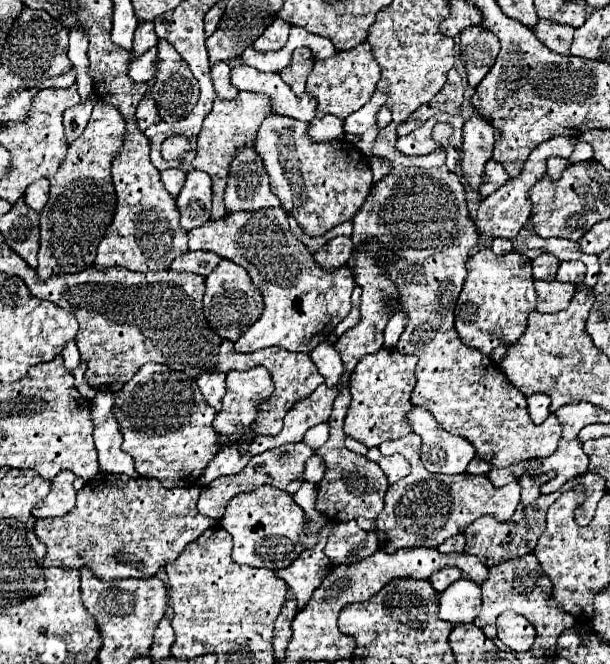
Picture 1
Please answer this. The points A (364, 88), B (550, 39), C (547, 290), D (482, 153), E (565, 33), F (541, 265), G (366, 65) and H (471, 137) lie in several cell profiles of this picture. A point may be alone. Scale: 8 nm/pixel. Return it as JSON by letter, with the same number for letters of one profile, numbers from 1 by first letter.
{"A":1,"B":2,"C":3,"D":4,"E":2,"F":5,"G":1,"H":4}

